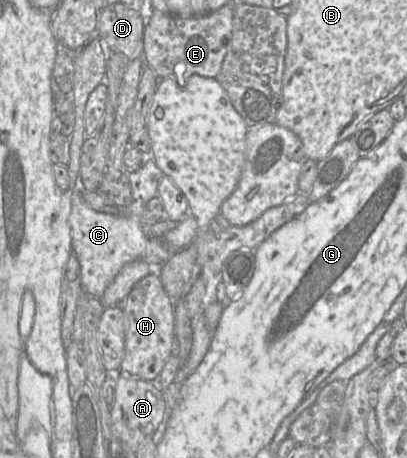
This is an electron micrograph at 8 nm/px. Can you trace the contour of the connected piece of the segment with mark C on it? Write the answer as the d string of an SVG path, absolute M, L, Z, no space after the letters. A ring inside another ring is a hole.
M155 160L148 161L135 172L128 174L132 202L126 214L114 215L99 212L89 207L80 192L72 193L72 208L68 223L71 229L72 249L81 271L81 284L90 295L101 297L122 267L135 259L142 259L155 269L169 260L172 254L190 245L199 233L195 218L188 213L162 238L148 238L142 229L141 212L146 203L157 196L158 184L164 173Z

